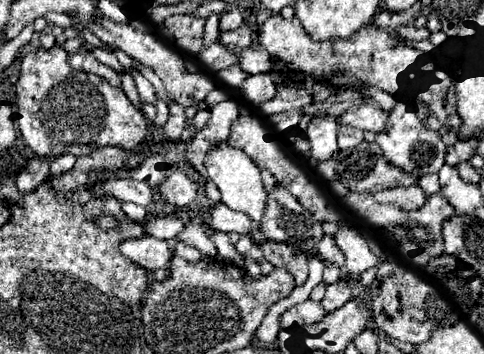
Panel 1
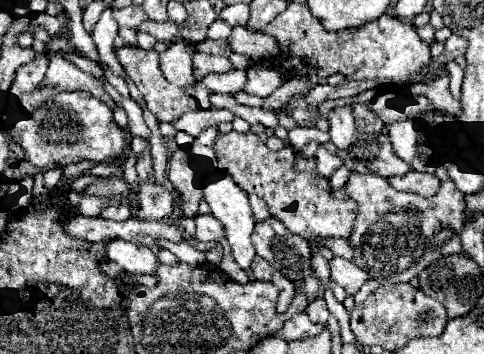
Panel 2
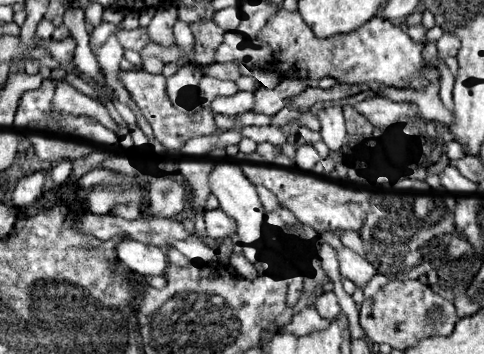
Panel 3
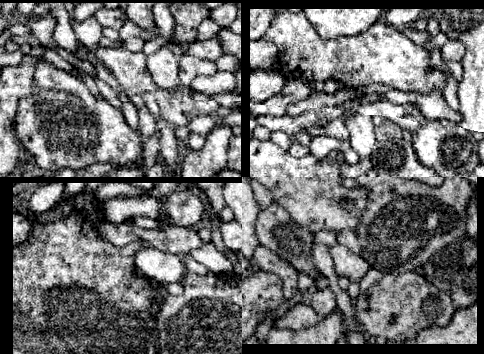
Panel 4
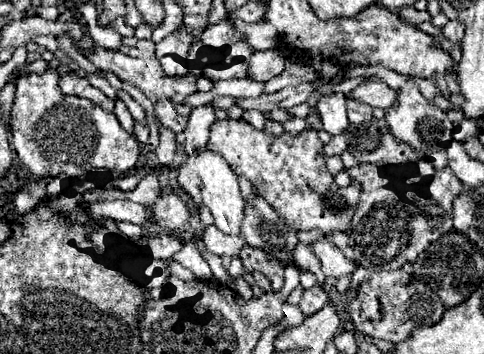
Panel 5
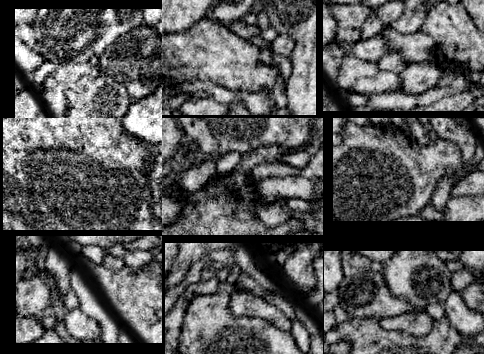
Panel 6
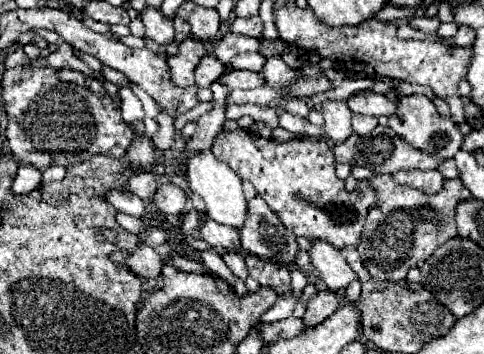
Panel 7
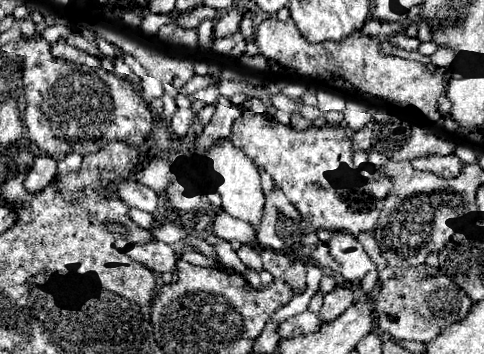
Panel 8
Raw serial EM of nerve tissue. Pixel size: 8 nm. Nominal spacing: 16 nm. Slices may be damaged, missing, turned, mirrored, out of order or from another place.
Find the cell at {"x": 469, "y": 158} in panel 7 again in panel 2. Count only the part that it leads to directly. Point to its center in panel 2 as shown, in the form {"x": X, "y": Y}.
{"x": 468, "y": 180}

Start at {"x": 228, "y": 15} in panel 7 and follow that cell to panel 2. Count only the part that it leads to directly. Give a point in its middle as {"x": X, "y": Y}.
{"x": 217, "y": 31}

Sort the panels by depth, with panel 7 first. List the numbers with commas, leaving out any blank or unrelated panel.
7, 8, 1, 5, 6, 4, 3, 2

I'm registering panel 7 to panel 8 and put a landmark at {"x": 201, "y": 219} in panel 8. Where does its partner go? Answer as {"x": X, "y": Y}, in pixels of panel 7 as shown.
{"x": 186, "y": 224}

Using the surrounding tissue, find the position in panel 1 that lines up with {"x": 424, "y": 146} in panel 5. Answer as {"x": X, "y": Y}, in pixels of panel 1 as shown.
{"x": 415, "y": 171}

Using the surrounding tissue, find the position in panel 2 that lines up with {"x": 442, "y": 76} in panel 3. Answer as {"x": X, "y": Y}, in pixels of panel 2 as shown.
{"x": 451, "y": 72}

